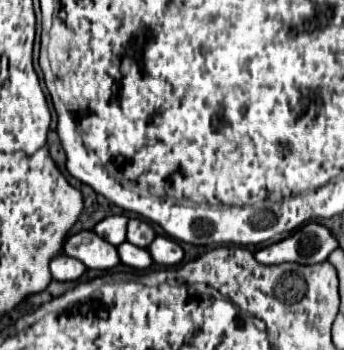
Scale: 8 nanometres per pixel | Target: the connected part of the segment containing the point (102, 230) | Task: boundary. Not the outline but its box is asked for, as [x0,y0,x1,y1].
[94,215,128,247]

